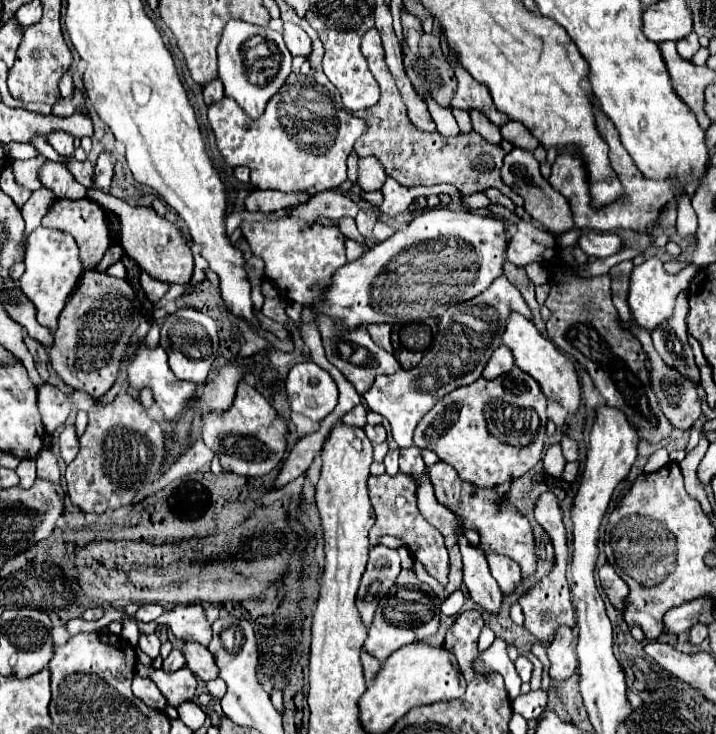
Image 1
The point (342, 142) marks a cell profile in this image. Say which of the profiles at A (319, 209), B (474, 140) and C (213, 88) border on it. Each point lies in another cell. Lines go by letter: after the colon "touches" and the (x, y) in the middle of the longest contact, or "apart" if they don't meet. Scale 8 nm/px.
A: touches (324, 191)
B: touches (363, 132)
C: touches (216, 101)

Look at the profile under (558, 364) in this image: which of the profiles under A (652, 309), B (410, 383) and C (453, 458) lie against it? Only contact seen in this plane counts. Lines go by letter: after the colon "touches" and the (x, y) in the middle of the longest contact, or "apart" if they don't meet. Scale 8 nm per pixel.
A: apart
B: touches (508, 319)
C: touches (533, 379)

